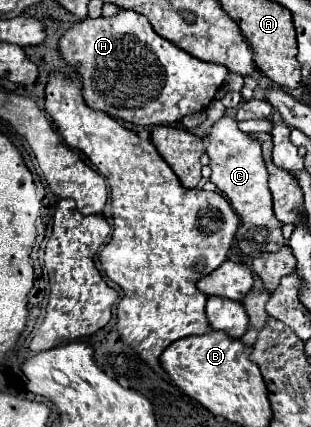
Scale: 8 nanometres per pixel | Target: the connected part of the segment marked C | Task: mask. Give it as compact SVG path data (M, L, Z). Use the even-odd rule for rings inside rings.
M222 116L212 126L210 136L206 138L206 152L210 156L212 168L210 182L218 186L220 194L230 202L230 206L242 220L242 226L236 232L240 252L244 256L256 258L264 252L278 252L282 246L286 246L286 240L282 236L282 222L278 222L272 210L272 194L268 190L268 172L262 160L260 144L244 134L234 118Z

